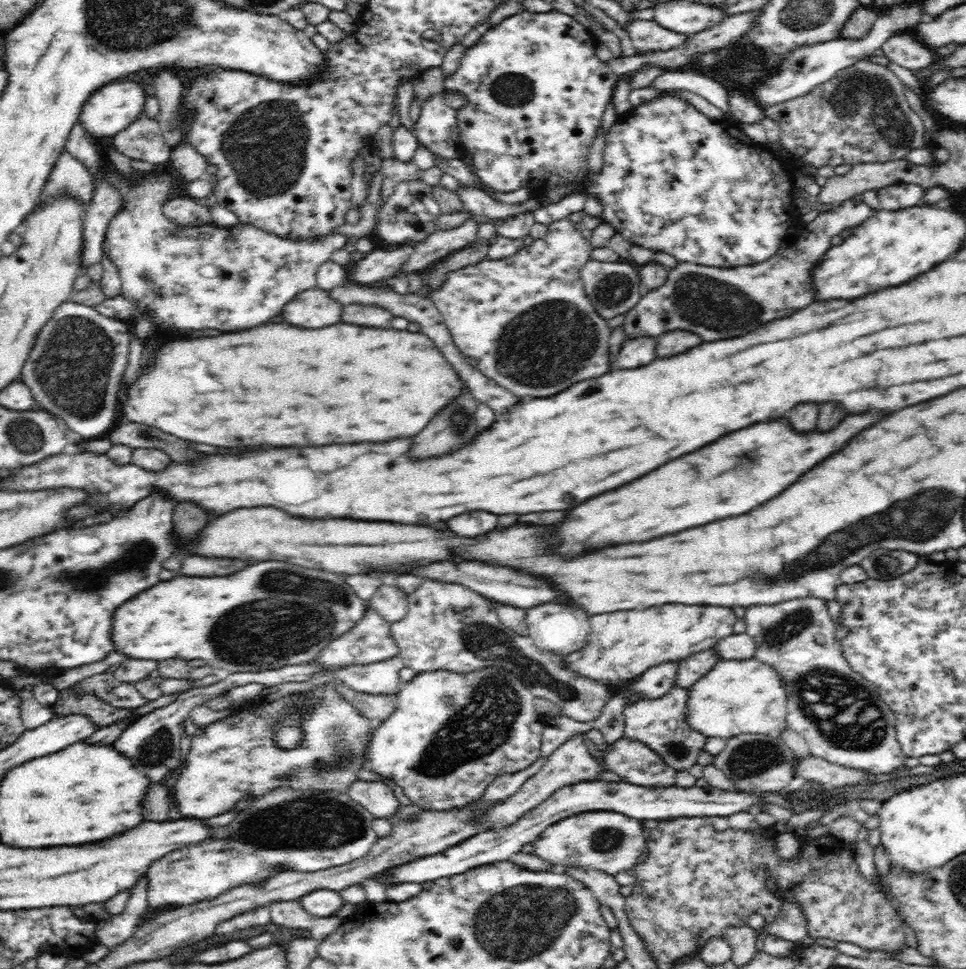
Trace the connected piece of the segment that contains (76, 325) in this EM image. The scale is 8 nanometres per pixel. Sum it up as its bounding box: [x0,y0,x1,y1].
[22,302,131,438]

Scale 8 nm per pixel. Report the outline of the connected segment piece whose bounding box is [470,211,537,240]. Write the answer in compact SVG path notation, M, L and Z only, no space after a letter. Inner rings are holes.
M534 211L519 212L518 214L507 216L503 219L490 219L488 216L471 213L470 218L478 224L492 223L496 227L497 237L512 240L529 235L532 226L537 223L536 217L534 217Z

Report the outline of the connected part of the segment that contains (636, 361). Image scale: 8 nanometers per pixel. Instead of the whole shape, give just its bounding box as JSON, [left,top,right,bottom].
[616,335,658,368]

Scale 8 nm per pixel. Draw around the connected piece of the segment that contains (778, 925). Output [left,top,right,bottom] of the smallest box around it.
[767,902,807,943]

